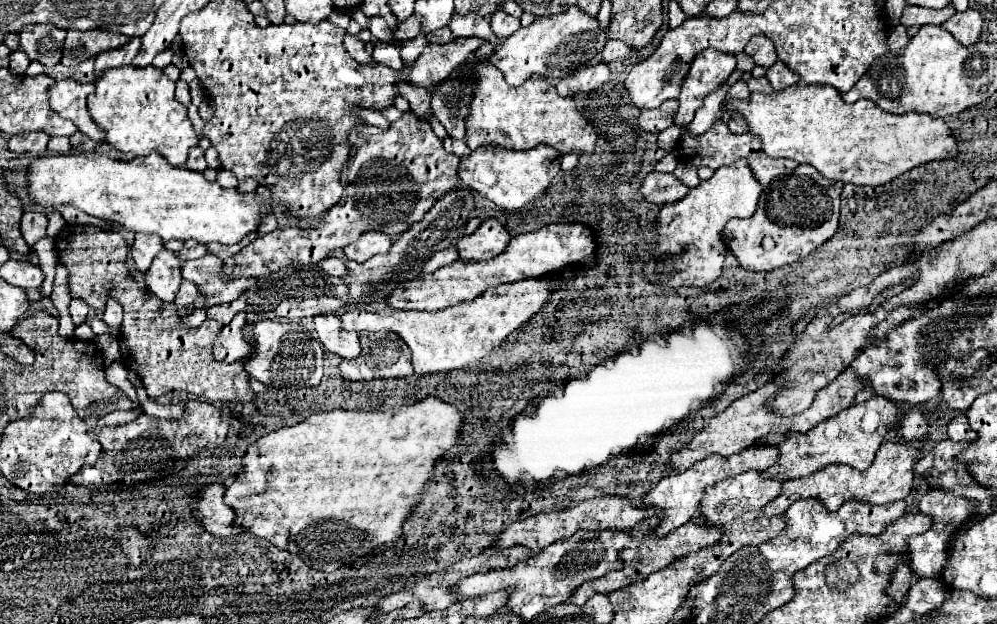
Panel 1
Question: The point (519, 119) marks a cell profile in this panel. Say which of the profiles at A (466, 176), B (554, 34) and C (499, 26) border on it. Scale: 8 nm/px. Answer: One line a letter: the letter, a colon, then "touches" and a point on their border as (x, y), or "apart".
A: touches (519, 150)
B: touches (523, 82)
C: apart

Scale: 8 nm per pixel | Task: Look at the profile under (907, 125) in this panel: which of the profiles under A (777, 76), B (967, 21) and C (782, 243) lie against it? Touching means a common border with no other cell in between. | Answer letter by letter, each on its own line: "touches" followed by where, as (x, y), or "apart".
A: touches (786, 87)
B: apart
C: touches (819, 173)

